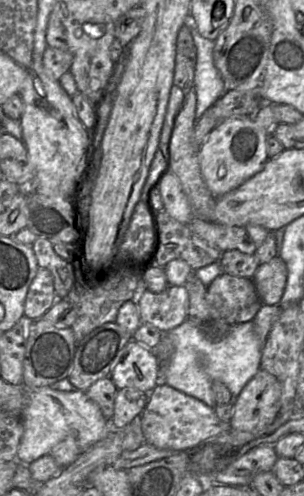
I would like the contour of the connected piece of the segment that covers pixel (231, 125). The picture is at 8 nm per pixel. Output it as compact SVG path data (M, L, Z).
M256 117L221 121L208 134L199 149L199 165L204 181L215 198L236 189L263 169L270 159L266 151L268 137L256 122Z

